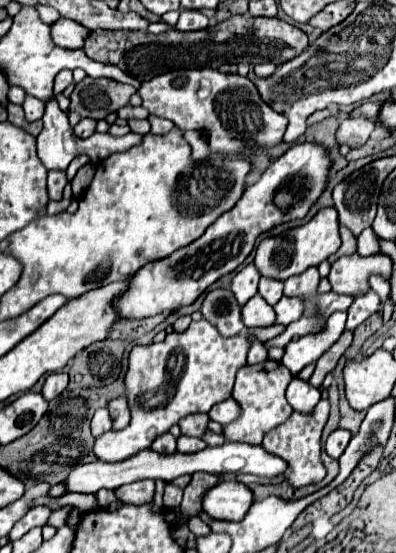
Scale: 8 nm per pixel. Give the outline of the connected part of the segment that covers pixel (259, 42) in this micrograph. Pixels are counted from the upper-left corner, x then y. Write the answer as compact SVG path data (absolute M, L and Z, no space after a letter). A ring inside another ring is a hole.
M234 16L230 20L208 26L200 32L162 32L158 36L148 32L90 32L84 52L98 62L114 64L120 70L128 72L136 80L152 80L170 70L192 70L192 68L220 68L222 64L284 64L286 60L298 56L308 46L308 36L278 20L278 18L252 18L252 16Z

